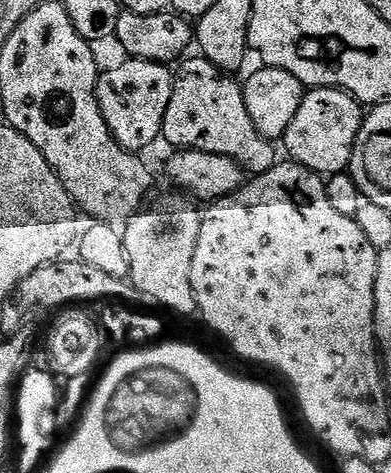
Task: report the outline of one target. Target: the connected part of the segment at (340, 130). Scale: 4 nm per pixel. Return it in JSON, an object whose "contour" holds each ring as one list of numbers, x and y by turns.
{"contour":[[310,88,303,103,299,103,299,111,295,119,291,119,291,127,287,127,283,138,285,149,289,152,288,160,307,167,312,173,344,174,351,163,362,120,363,106,351,94,341,89]]}

